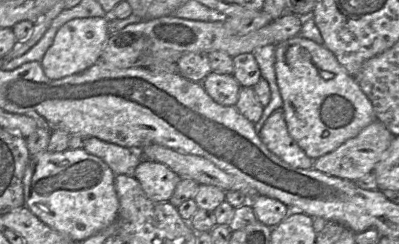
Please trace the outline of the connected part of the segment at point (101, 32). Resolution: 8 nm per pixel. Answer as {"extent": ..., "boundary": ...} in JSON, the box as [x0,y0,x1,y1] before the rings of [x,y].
{"extent":[40,17,109,80],"boundary":[[[104,17],[75,18],[63,24],[57,31],[52,45],[40,64],[45,75],[57,80],[80,73],[100,60],[103,47],[109,38],[108,20]]]}

